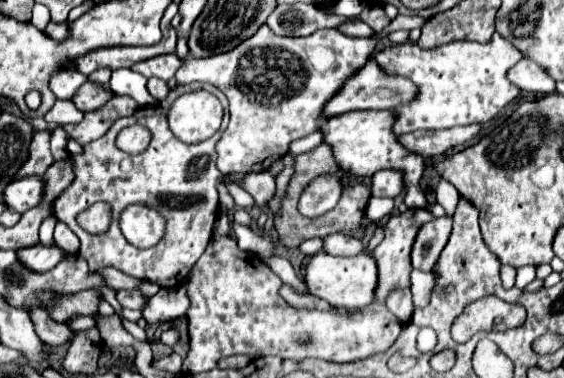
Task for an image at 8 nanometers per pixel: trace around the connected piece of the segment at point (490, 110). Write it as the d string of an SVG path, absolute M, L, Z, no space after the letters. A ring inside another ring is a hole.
M494 33L490 43L484 45L476 41L452 41L434 49L420 49L416 43L388 45L378 51L374 59L388 73L408 77L418 85L418 95L408 105L394 109L398 113L394 123L396 135L412 133L416 129L450 129L456 125L486 123L520 95L520 89L508 81L506 73L524 59L524 53L500 33Z

